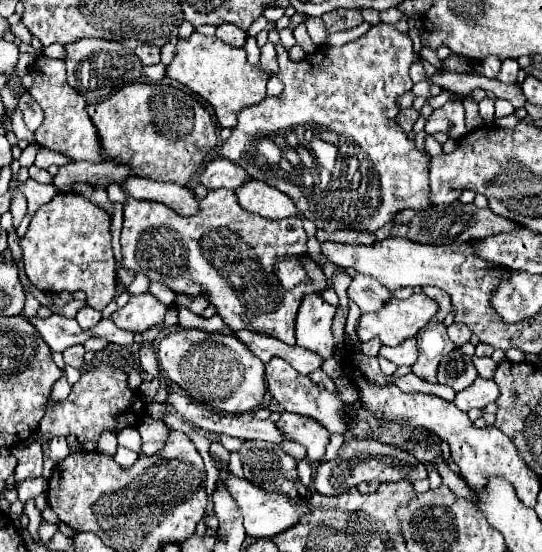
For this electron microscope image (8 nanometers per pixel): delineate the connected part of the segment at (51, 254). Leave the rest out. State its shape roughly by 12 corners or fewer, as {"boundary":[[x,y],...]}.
{"boundary":[[58,192],[22,238],[28,280],[116,294],[110,218]]}

